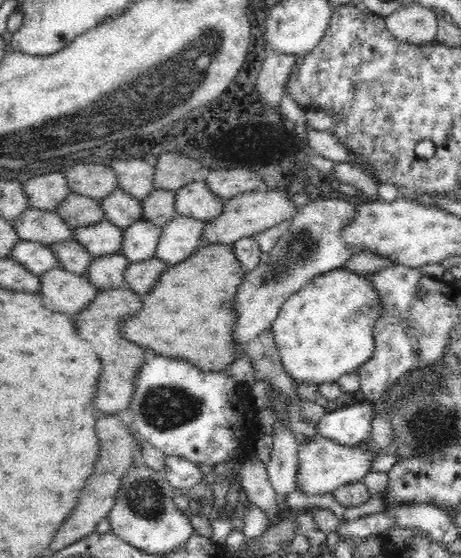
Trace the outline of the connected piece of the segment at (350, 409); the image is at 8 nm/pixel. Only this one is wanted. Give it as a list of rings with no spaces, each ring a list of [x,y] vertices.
[[[370,402],[338,406],[317,424],[318,434],[348,446],[369,443],[374,413]]]

